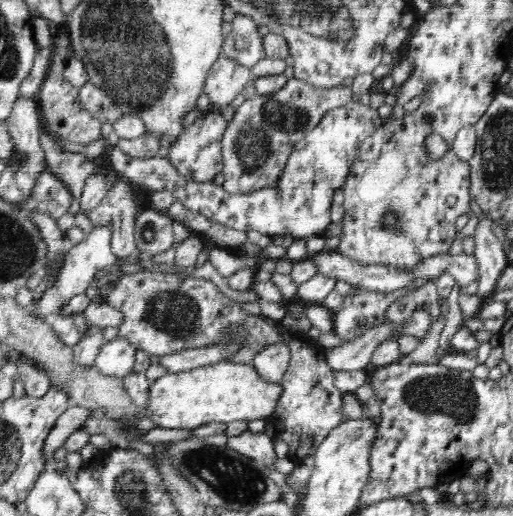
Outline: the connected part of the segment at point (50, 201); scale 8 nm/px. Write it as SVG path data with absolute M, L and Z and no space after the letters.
M44 169L36 179L33 195L22 205L18 206L24 214L46 213L48 217L57 221L68 213L72 207L72 196L49 169Z

